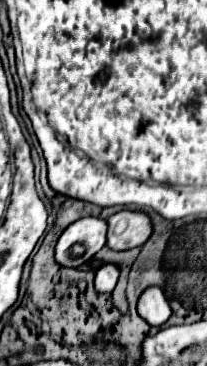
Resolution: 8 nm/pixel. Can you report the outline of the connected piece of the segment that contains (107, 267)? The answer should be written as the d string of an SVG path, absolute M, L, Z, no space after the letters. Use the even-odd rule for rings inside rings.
M105 263L95 273L95 291L97 293L111 293L119 277L119 267L113 263Z

